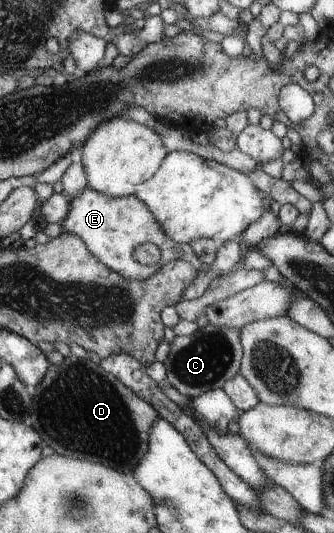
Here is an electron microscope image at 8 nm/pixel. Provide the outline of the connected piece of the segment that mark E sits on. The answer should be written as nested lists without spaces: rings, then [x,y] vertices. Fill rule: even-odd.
[[[87,185],[80,193],[69,198],[69,210],[60,222],[63,233],[79,236],[107,268],[128,279],[146,279],[157,272],[163,264],[173,259],[189,261],[191,264],[203,264],[193,252],[189,243],[176,243],[171,240],[153,216],[153,213],[134,194],[124,197],[110,197]],[[152,242],[159,247],[161,258],[152,265],[143,265],[132,258],[136,246]]]

